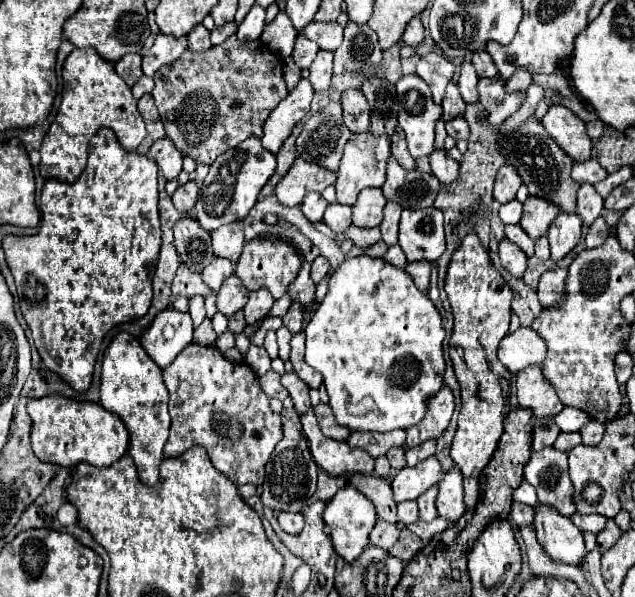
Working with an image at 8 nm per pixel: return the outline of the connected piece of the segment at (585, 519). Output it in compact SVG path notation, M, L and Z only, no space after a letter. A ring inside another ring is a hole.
M574 513L570 519L580 531L590 531L594 535L600 533L608 521L604 515L578 515L578 513Z

